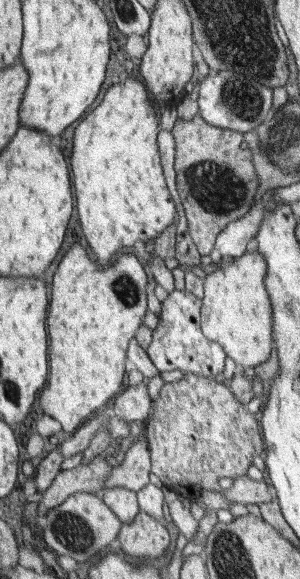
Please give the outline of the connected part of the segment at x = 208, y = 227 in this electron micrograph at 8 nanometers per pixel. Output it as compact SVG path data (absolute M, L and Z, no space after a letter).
M199 114L191 119L178 118L171 133L176 143L176 186L184 205L188 231L200 255L210 255L219 232L230 221L243 217L254 203L259 177L252 164L252 152L239 146L244 141L242 133L209 125Z

